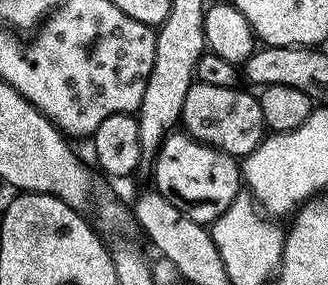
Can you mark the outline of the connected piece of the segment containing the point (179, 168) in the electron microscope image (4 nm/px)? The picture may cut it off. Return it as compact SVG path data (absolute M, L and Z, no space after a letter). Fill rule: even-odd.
M172 132L154 159L156 166L155 189L174 208L200 226L211 227L242 194L242 166L237 159L197 142L187 132ZM172 157L176 157L176 162Z

